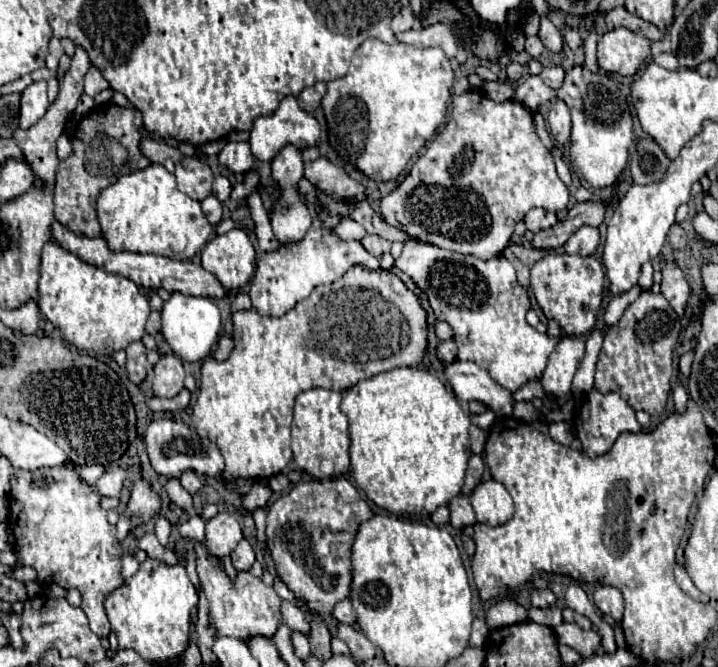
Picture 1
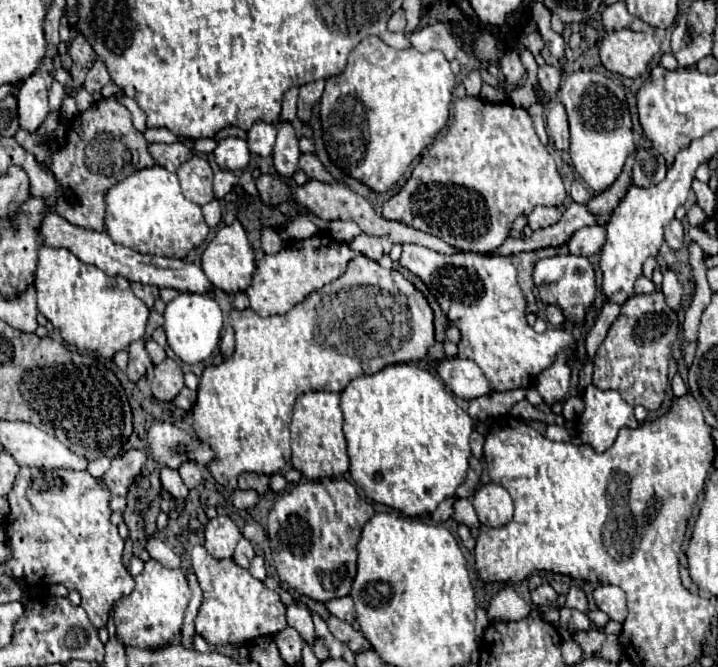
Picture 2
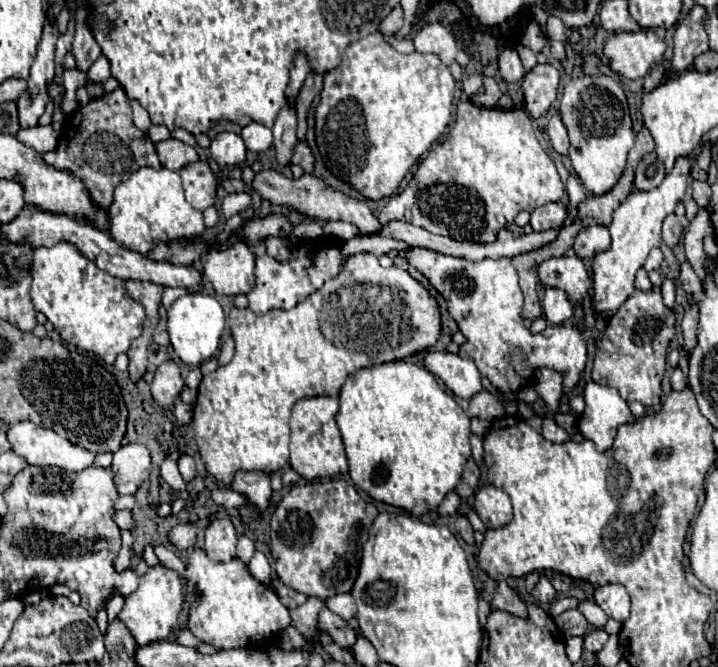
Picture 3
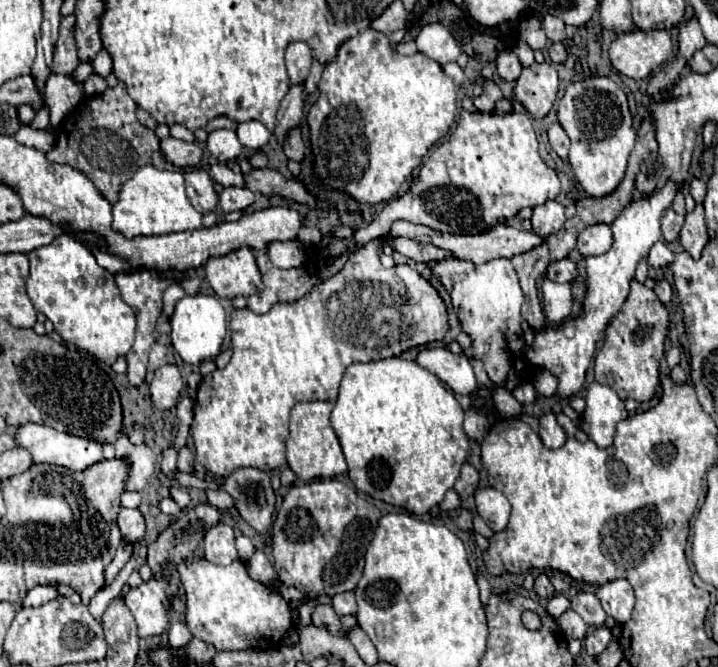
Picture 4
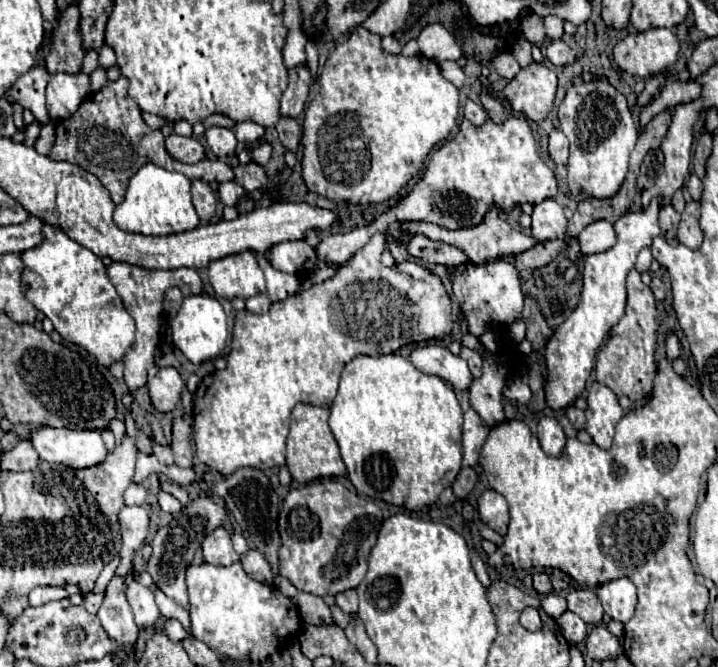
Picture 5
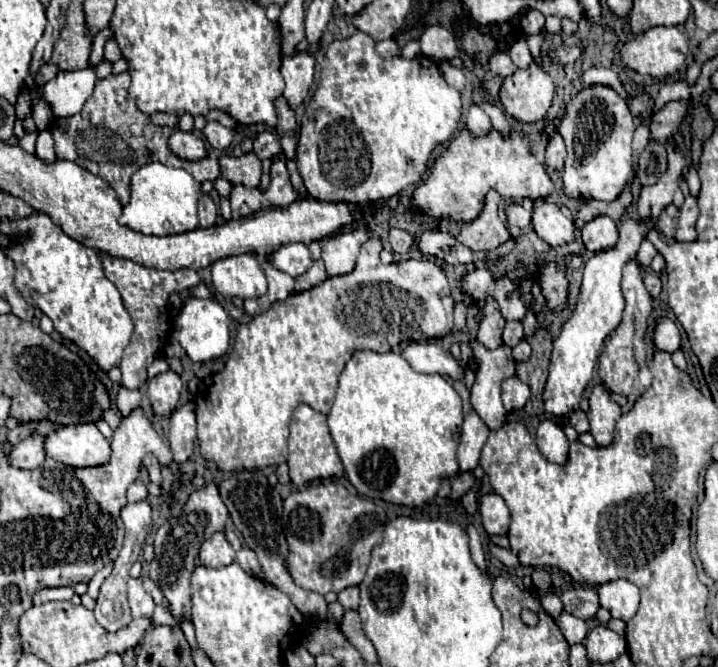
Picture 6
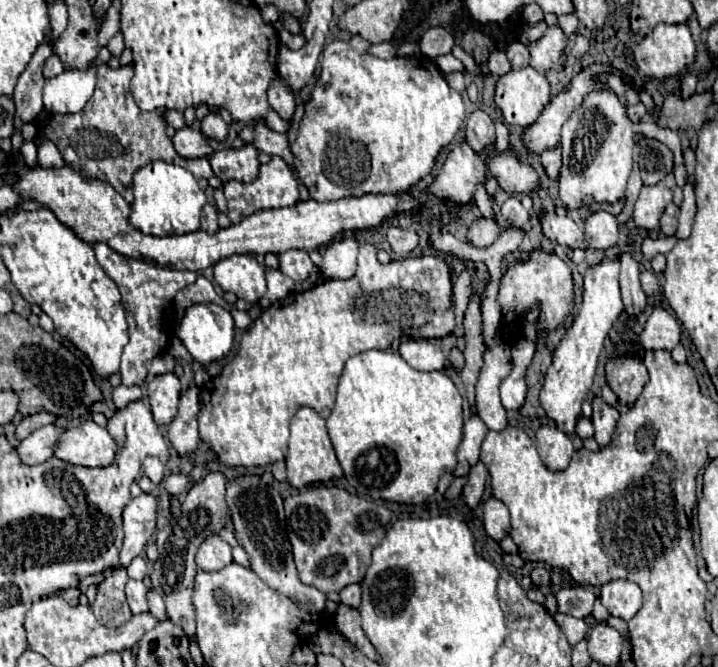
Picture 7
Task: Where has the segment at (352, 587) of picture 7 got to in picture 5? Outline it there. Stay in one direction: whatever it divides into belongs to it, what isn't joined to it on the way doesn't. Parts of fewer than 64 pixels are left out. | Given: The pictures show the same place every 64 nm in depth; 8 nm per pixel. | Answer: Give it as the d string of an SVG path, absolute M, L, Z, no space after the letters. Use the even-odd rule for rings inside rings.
M344 590L344 592L336 594L336 604L348 614L358 612L358 594L356 594L356 590Z

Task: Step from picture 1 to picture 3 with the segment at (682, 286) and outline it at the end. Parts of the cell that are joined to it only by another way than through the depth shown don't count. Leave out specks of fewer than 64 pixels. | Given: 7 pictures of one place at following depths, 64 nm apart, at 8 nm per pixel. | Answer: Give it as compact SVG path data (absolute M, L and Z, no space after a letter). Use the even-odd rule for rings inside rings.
M664 278L664 282L662 282L662 300L664 300L664 304L668 306L668 308L672 308L674 306L674 296L676 296L676 286L674 286L674 282L672 280L668 280L668 278Z

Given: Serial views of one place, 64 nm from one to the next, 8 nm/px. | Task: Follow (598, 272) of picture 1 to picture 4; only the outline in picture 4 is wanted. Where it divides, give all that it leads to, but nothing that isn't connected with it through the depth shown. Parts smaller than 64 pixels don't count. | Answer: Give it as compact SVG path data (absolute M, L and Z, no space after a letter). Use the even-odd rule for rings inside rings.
M562 258L558 262L552 262L546 268L546 278L554 282L574 282L576 278L576 264L570 258Z

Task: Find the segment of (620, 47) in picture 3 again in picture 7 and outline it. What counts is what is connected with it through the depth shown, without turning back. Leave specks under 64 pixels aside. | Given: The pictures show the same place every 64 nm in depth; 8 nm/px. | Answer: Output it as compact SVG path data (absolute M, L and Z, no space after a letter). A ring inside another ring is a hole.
M658 24L634 50L638 72L650 78L676 76L696 60L696 44L686 24Z

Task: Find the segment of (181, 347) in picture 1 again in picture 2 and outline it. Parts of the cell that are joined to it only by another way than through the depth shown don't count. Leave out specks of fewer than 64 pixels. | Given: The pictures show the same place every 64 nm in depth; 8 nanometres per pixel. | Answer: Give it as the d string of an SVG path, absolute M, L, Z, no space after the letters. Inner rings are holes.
M182 292L178 298L174 298L170 304L166 304L164 330L168 336L168 344L184 364L204 362L212 356L212 352L220 344L222 324L224 324L222 310L220 310L218 302L214 298L210 298L208 294Z

